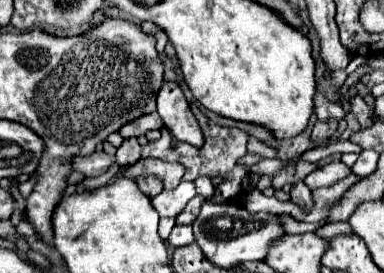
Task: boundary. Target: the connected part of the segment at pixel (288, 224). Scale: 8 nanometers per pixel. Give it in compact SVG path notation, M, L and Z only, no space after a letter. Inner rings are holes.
M280 214L279 219L281 219L283 228L288 234L304 234L308 232L315 232L319 228L323 227L323 225L327 225L327 221L319 221L319 223L299 222L287 214Z

